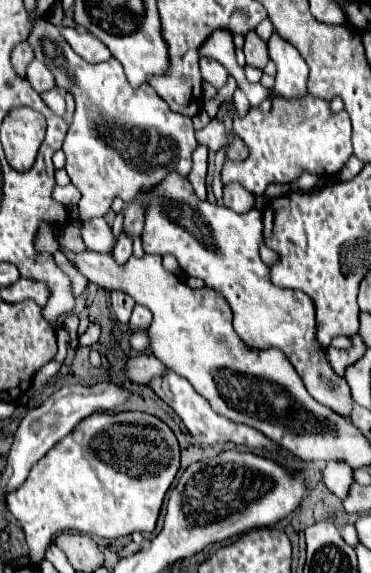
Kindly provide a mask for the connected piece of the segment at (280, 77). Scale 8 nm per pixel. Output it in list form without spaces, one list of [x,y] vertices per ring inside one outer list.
[[[272,33],[268,41],[268,53],[278,67],[274,95],[280,95],[284,99],[296,99],[308,95],[306,81],[309,68],[298,50],[288,41],[284,41],[280,35]]]

